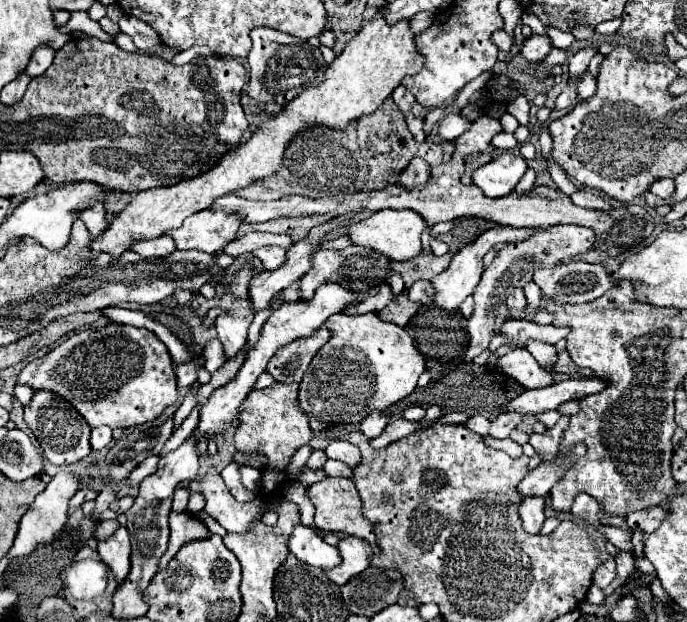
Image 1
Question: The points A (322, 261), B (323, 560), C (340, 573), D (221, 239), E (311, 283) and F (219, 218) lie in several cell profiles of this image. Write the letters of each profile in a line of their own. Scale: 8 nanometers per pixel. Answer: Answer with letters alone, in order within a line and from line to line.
A E
B
C
D F

